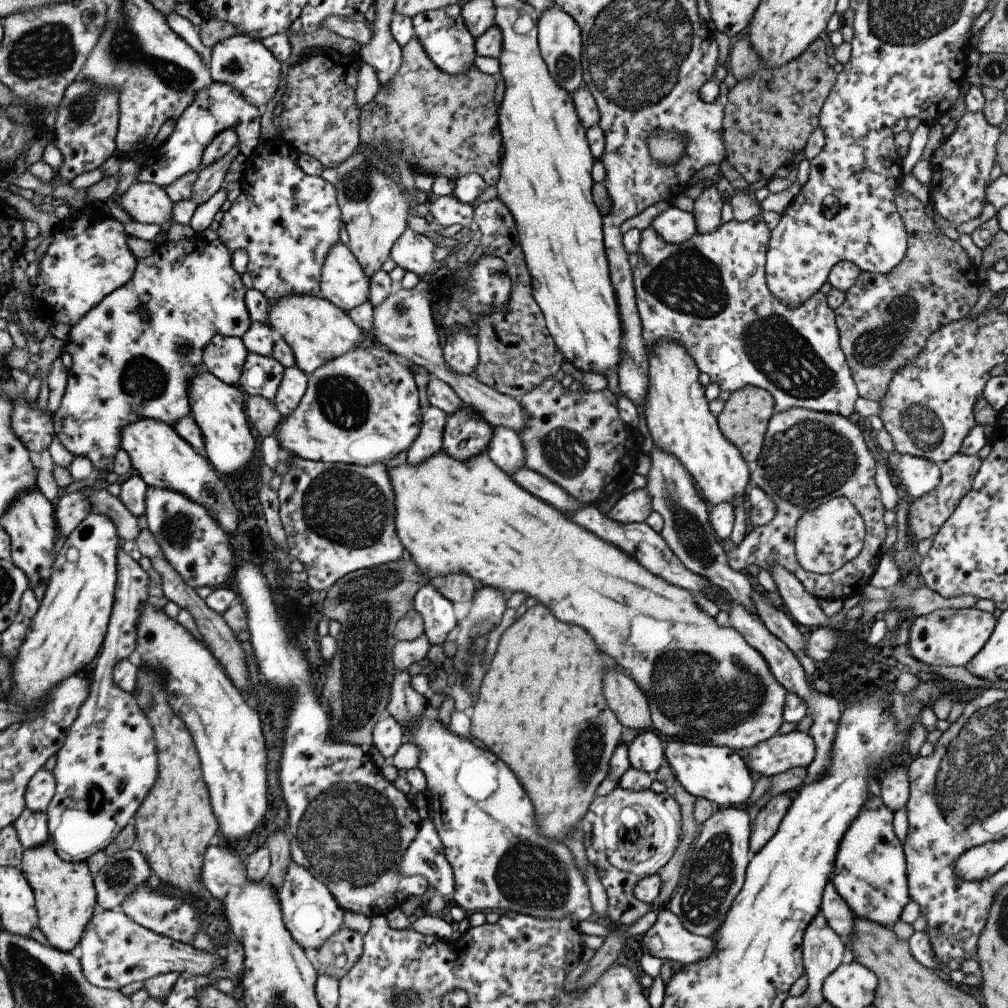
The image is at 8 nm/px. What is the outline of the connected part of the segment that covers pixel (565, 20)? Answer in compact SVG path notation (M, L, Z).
M548 7L541 13L537 24L537 39L541 55L562 90L572 94L583 82L583 40L579 24L560 7Z

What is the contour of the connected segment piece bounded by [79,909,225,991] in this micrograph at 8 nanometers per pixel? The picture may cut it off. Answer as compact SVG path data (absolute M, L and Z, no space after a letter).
M121 909L97 910L79 943L82 952L79 959L85 979L90 984L110 990L120 991L122 987L136 981L141 982L168 972L178 972L180 975L188 973L194 977L210 975L225 964L225 958L220 957L218 952L195 949L189 944L156 934L136 924Z

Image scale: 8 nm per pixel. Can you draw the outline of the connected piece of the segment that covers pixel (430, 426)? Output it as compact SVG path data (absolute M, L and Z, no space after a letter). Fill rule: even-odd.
M430 405L424 409L418 436L407 450L409 463L421 463L436 451L443 449L443 430L448 417L437 406Z

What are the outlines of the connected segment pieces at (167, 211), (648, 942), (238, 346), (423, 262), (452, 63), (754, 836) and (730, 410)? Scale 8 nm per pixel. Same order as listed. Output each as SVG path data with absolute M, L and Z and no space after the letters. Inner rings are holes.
M138 180L118 196L117 202L133 221L158 226L169 221L173 203L164 187Z
M666 908L657 914L649 929L641 930L641 948L660 960L685 965L712 954L715 944L713 936L703 937L686 930L678 916Z
M214 335L203 350L203 366L225 383L239 386L248 349L240 337Z
M408 227L391 248L390 259L405 271L418 274L420 279L424 275L431 275L438 270L437 260L434 260L434 243L426 235L418 234Z
M448 5L441 9L427 10L412 18L415 36L426 49L426 54L432 62L445 73L455 75L463 73L473 66L474 57L477 55L475 41L471 32L466 28L464 17L459 5Z
M802 787L797 790L788 791L779 795L774 795L767 804L761 808L751 832L749 847L752 852L758 852L776 834L780 823L788 809L792 799L799 794Z
M745 386L731 392L724 409L717 416L722 434L739 448L747 462L754 462L762 452L764 437L772 415L776 413L774 397L763 388Z

